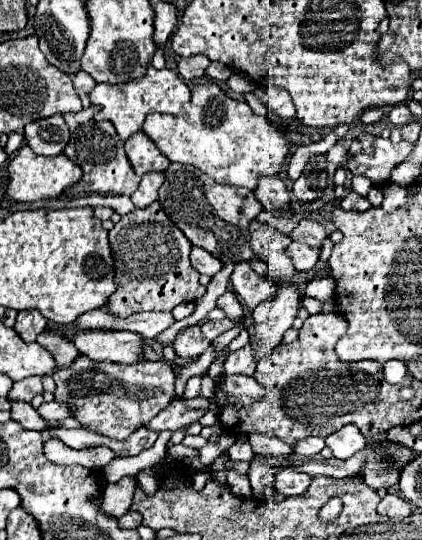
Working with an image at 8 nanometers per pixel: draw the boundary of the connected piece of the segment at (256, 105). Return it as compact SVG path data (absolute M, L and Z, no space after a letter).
M244 93L244 101L252 107L254 113L258 113L258 115L266 115L268 113L268 107L254 93Z

